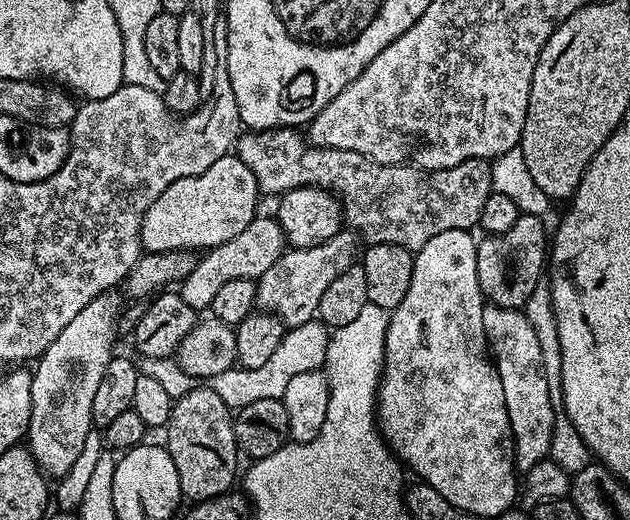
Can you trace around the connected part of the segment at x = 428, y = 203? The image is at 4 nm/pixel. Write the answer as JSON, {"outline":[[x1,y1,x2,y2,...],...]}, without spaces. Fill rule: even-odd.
{"outline":[[280,126,277,130,259,130,257,132,246,132,239,137,236,143,236,157,244,160,244,164,248,164,252,176,256,176,256,184,259,191,263,195,274,194,273,196,281,196,295,190,301,186,318,186,321,190,329,190,342,203,342,217,345,225,350,230,357,232,367,243,375,242,391,242,392,244,400,244,404,248,408,248,411,252,417,252,424,244,428,244,428,240,432,240,432,236,437,236,439,232,448,232,449,230,469,230,473,231,478,226,480,216,484,212,484,200,488,200,492,184,492,176,490,175,490,162,484,158,473,158,472,160,464,160,460,164,456,164,447,170,419,170,416,166,409,164,404,166,382,166,378,162,372,161,368,156,364,156,360,152,352,152,351,150,341,150,340,148,324,148,323,146,312,146,305,137,302,138,297,129,289,126]]}

